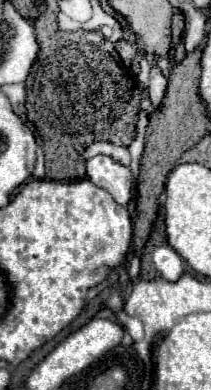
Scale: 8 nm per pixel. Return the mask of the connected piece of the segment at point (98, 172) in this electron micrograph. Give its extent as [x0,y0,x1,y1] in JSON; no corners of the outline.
[86,156,132,206]

